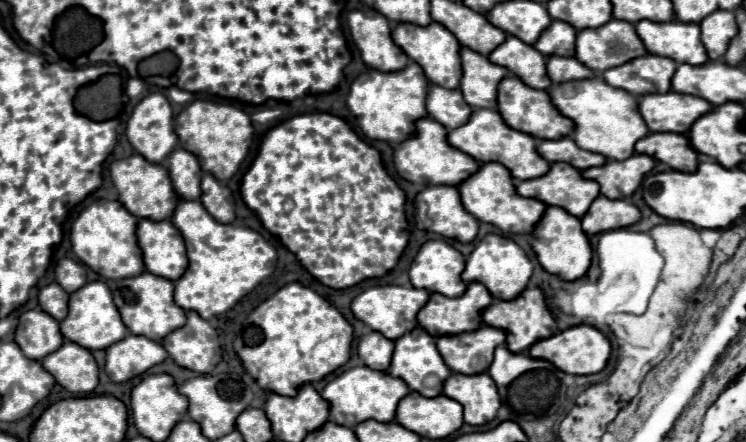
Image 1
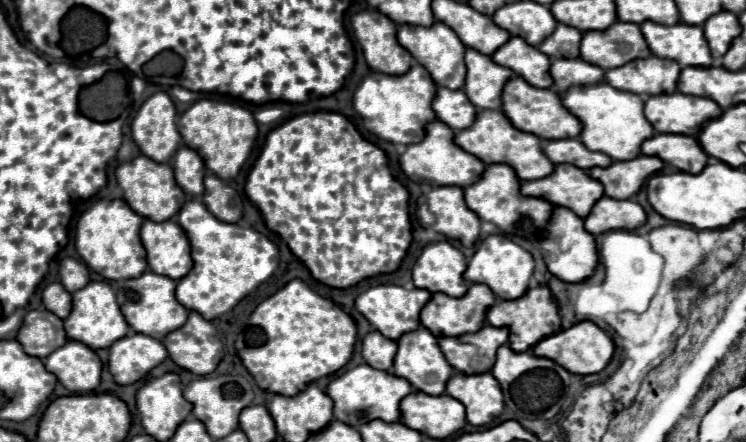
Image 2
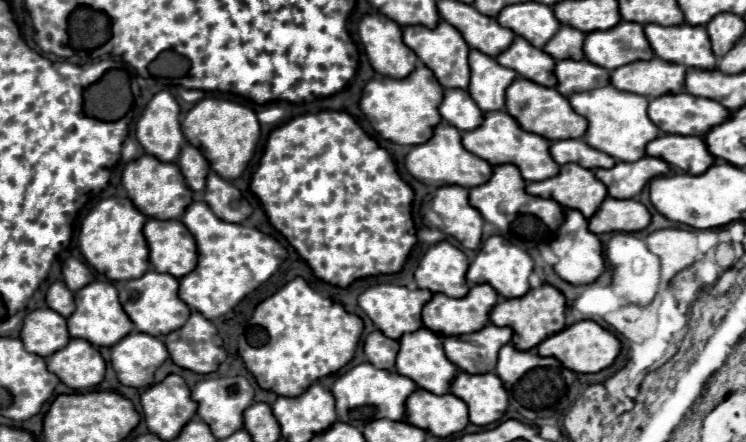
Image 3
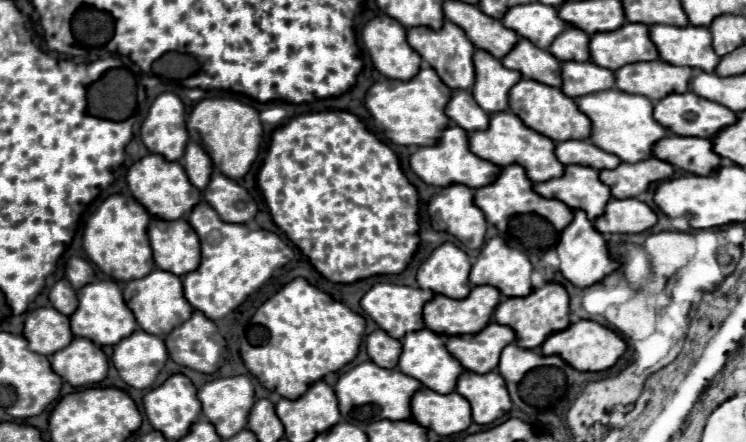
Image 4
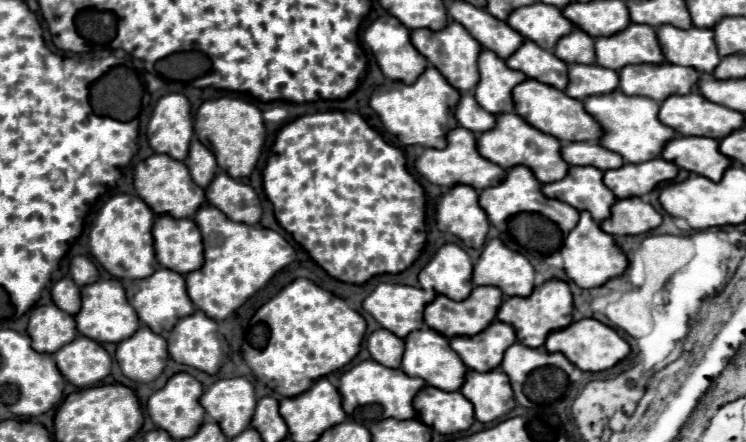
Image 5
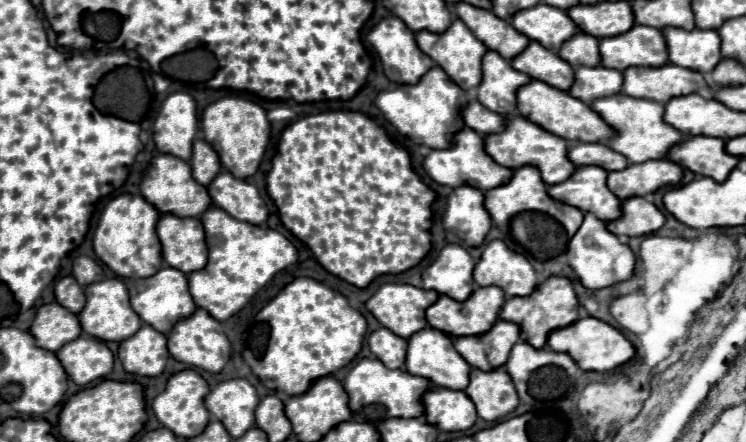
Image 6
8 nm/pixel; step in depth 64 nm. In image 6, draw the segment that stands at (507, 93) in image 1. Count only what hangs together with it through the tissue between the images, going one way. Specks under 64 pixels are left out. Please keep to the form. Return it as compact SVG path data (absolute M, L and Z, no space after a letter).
M532 80L530 84L518 90L518 110L530 122L542 126L544 130L568 140L568 142L608 142L616 132L608 126L598 112L594 112L586 102L552 88L540 80Z

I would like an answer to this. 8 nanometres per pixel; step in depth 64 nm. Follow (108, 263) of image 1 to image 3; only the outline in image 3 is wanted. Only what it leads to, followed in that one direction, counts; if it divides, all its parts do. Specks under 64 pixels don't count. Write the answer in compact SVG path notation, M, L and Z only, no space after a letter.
M106 198L98 202L82 220L80 250L88 264L110 280L132 280L150 270L148 244L142 234L146 216L132 204L130 198Z

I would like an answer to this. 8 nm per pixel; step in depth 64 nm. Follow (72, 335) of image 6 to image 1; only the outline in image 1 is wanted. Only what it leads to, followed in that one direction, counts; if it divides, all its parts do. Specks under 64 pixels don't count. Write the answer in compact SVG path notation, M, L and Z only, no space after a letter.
M34 308L20 316L14 340L16 344L20 344L24 356L42 360L62 346L64 336L60 332L60 324L52 316L48 316L40 308Z

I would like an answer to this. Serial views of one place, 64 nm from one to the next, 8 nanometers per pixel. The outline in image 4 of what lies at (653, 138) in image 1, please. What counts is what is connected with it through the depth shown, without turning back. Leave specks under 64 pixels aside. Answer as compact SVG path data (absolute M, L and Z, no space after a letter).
M666 136L654 146L654 156L666 160L690 174L712 176L720 168L722 158L712 152L712 140Z

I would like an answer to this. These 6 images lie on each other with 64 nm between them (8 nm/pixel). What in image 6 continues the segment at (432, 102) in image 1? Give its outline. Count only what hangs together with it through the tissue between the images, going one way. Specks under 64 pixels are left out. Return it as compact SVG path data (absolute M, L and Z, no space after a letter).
M470 100L468 106L462 112L464 122L468 128L476 130L482 136L488 136L488 132L500 132L500 128L504 128L504 116L484 108L478 100Z

